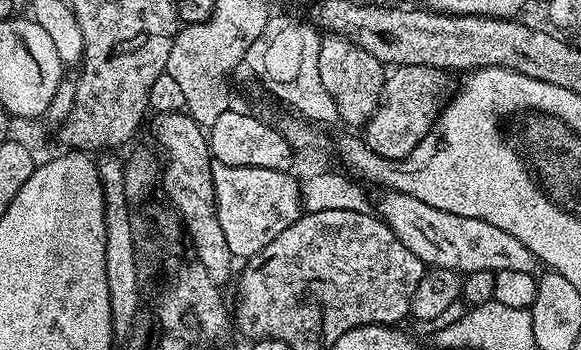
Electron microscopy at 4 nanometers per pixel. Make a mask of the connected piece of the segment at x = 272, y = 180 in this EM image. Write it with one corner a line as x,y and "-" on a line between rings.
214,162
213,184
215,185
215,205
219,226
223,228
223,237
227,237
227,249
231,249
234,260
249,259
259,249
267,249
283,229
287,229
303,214
303,187
293,173
279,169
263,169
262,167
240,167

